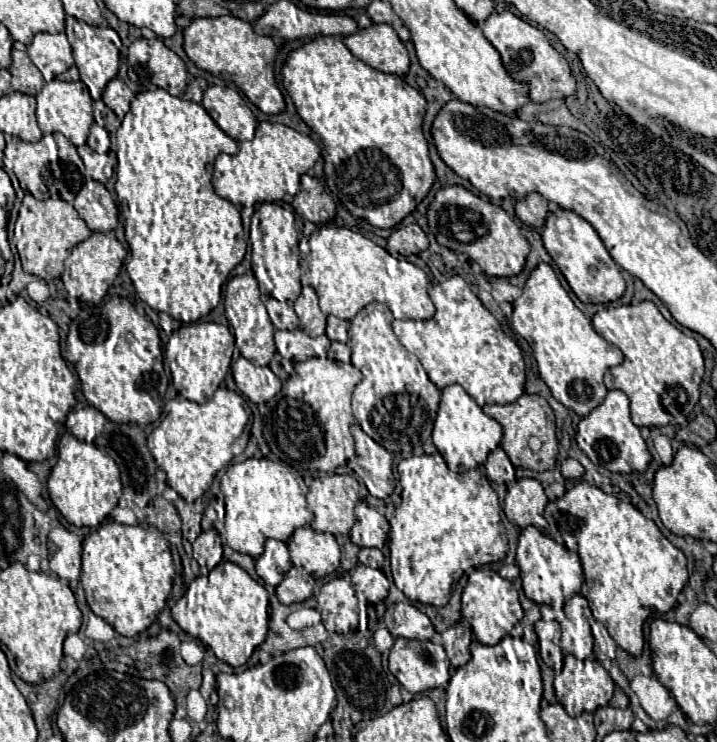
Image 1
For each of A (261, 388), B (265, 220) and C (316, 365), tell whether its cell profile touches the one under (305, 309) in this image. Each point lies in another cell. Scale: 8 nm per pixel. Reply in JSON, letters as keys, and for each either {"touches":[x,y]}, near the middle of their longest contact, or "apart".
{"A":"apart","B":{"touches":[299,295]},"C":"apart"}

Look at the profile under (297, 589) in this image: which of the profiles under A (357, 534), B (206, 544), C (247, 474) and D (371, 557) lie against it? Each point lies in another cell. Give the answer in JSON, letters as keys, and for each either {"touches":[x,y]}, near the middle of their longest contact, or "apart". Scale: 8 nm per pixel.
{"A":"apart","B":"apart","C":"apart","D":"apart"}

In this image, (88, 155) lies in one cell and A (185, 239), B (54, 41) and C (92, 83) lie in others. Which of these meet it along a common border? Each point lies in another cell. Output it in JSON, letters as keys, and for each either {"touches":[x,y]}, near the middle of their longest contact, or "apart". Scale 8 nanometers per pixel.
{"A":{"touches":[116,161]},"B":"apart","C":"apart"}

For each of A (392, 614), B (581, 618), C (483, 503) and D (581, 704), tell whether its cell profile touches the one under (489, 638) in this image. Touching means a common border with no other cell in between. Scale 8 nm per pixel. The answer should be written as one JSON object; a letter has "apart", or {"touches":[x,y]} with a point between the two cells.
{"A":"apart","B":"apart","C":{"touches":[478,568]},"D":"apart"}

